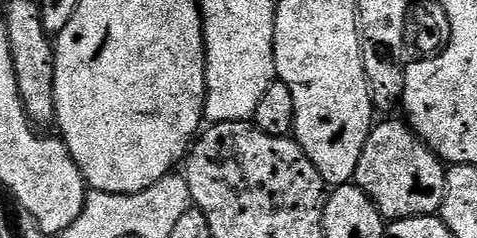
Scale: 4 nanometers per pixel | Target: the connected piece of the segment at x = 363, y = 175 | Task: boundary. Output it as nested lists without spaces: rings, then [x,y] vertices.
[[[383,120],[372,127],[369,138],[365,142],[365,150],[361,150],[361,162],[357,162],[353,183],[368,196],[377,206],[384,221],[404,220],[418,216],[434,216],[442,209],[447,189],[447,168],[444,161],[435,155],[435,151],[422,140],[411,125],[399,120]]]

